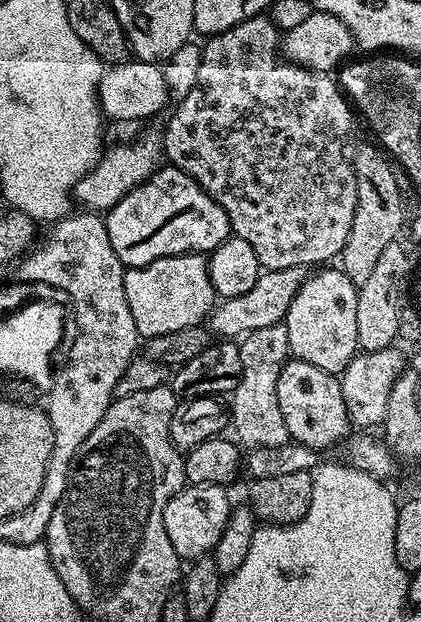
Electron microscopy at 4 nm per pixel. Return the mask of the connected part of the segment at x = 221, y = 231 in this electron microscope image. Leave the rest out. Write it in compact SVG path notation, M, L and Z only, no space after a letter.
M164 165L142 185L138 185L118 205L114 205L106 213L104 219L106 233L110 233L110 245L114 253L123 261L125 268L145 267L150 261L158 261L171 255L187 255L189 253L210 253L218 245L222 245L230 237L228 218L207 193L182 169Z

